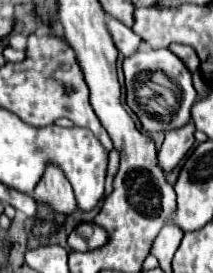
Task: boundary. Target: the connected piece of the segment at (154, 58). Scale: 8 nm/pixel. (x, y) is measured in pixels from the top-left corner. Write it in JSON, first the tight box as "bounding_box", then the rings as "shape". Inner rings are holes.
{"bounding_box":[123,49,197,131],"shape":[[[145,49],[145,51],[133,53],[131,57],[125,57],[125,61],[123,61],[123,73],[125,73],[125,85],[127,85],[127,103],[137,113],[137,117],[141,119],[145,131],[167,131],[167,129],[175,129],[175,127],[181,127],[181,125],[185,125],[185,123],[191,121],[191,105],[197,99],[197,93],[195,93],[195,89],[191,85],[191,73],[185,67],[185,63],[177,55],[173,55],[169,49]],[[141,71],[163,71],[163,73],[167,73],[179,85],[179,89],[181,89],[181,103],[179,103],[177,113],[171,117],[171,121],[167,121],[167,123],[165,121],[157,121],[153,115],[141,111],[137,99],[133,97],[133,81],[135,81],[135,75],[141,73]]]}

